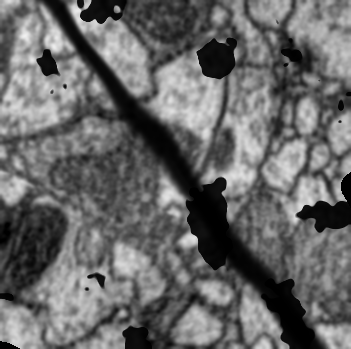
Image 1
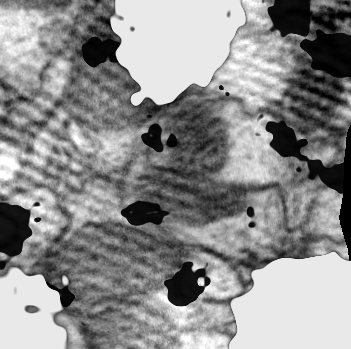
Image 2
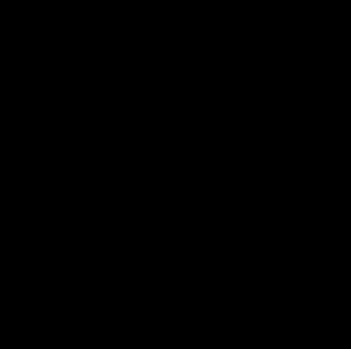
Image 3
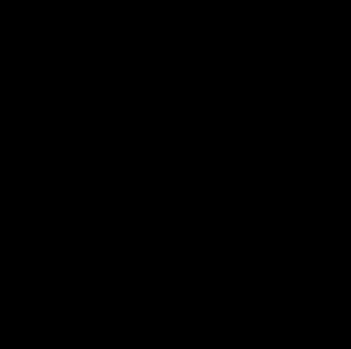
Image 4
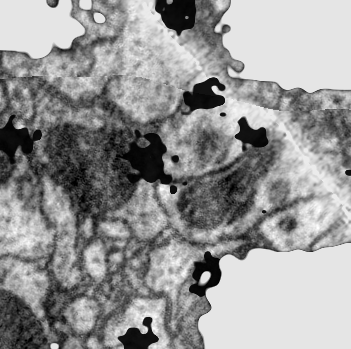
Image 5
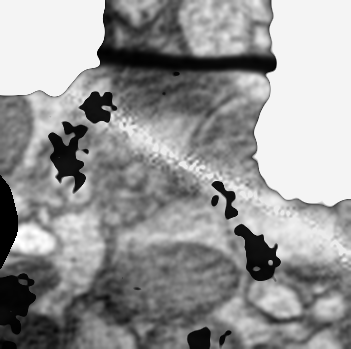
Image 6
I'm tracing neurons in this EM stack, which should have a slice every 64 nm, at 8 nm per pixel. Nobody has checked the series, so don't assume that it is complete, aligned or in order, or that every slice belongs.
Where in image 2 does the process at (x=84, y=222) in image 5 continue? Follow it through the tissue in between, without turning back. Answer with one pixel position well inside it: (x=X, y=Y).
(x=57, y=122)

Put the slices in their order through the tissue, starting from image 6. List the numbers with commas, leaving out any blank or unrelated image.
6, 1, 2, 5

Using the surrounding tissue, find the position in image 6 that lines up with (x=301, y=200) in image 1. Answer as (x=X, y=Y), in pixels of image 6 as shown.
(x=237, y=321)

